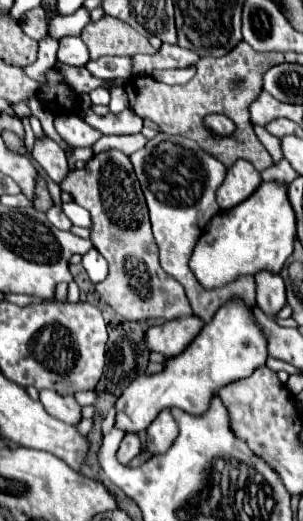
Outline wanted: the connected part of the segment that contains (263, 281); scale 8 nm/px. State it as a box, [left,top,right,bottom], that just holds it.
[255,272,285,316]

